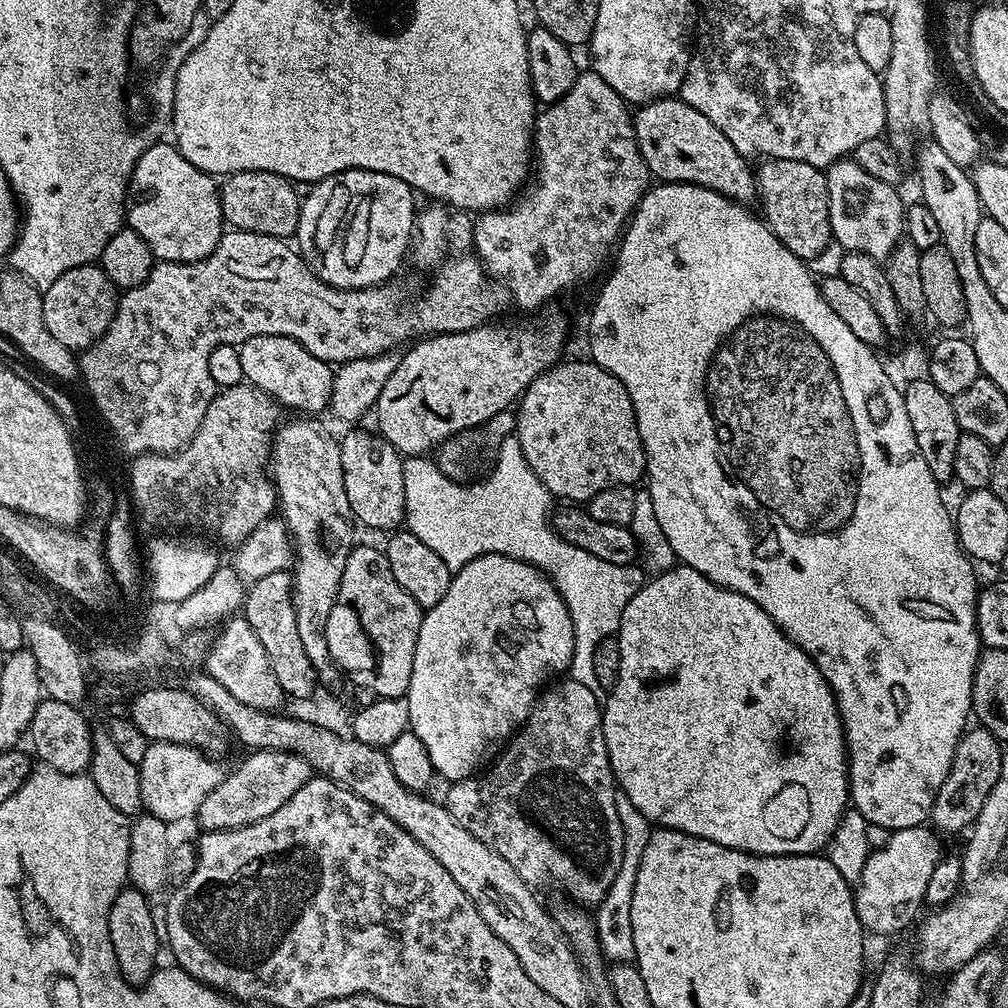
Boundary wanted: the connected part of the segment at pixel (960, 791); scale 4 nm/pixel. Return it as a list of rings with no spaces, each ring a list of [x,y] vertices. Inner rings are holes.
[[[972,726],[965,731],[954,750],[950,774],[946,774],[946,782],[942,782],[932,807],[930,824],[937,833],[960,831],[963,833],[971,829],[972,823],[978,818],[978,813],[982,811],[982,802],[986,802],[990,790],[994,790],[994,782],[998,782],[998,770],[1002,770],[1004,751],[1001,741],[997,740],[994,734],[990,734],[990,730]]]

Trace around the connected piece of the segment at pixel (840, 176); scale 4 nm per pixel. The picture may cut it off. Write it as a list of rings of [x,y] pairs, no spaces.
[[[845,158],[843,160],[835,160],[826,170],[826,190],[828,191],[828,201],[830,202],[830,226],[832,227],[832,239],[838,245],[841,244],[841,249],[844,252],[861,252],[862,254],[870,254],[870,258],[881,262],[888,259],[888,255],[894,250],[894,246],[904,236],[904,210],[906,207],[905,201],[900,201],[900,196],[893,185],[886,182],[878,182],[878,178],[866,174],[866,170],[862,170],[862,166],[858,166],[855,160]]]

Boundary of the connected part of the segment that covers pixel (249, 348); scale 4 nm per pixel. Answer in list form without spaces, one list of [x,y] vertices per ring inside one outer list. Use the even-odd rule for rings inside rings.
[[[262,334],[258,338],[246,338],[246,342],[238,347],[245,381],[268,393],[277,404],[285,409],[293,408],[296,411],[293,413],[296,414],[320,414],[316,412],[328,408],[332,393],[333,365],[322,358],[314,358],[306,346],[294,342],[294,338]]]

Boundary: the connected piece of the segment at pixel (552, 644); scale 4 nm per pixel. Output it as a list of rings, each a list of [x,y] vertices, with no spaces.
[[[502,554],[479,556],[466,566],[455,569],[446,594],[442,594],[442,602],[438,602],[433,608],[427,609],[421,615],[420,628],[416,633],[418,634],[418,642],[414,650],[414,670],[410,674],[410,686],[406,697],[410,706],[408,727],[416,735],[418,742],[422,742],[422,746],[426,746],[426,754],[430,754],[433,773],[437,777],[445,776],[445,781],[448,782],[467,780],[481,767],[479,764],[483,762],[484,751],[487,748],[494,747],[499,740],[501,742],[507,741],[519,729],[520,725],[526,722],[532,709],[532,703],[540,695],[545,685],[569,671],[574,654],[574,626],[570,622],[566,602],[558,594],[551,579],[534,565]]]

